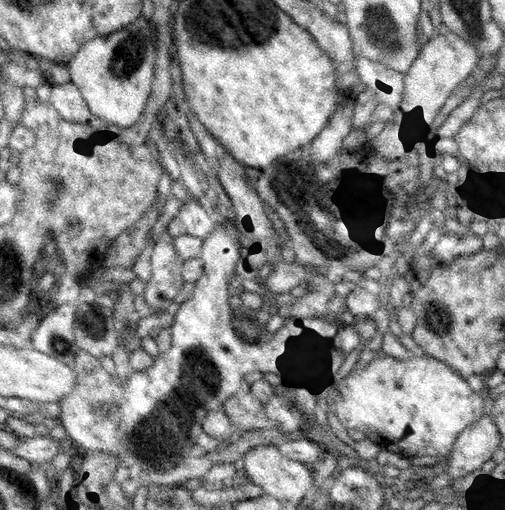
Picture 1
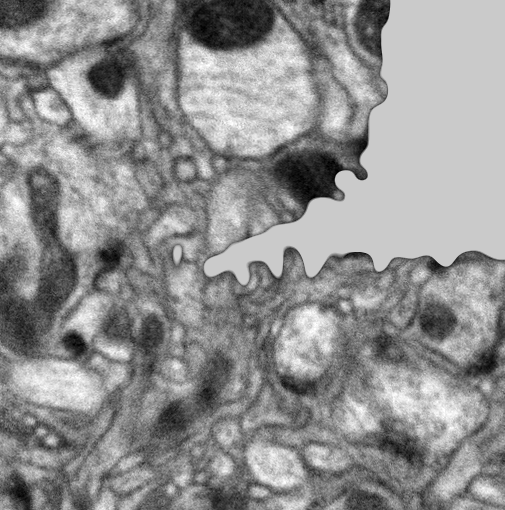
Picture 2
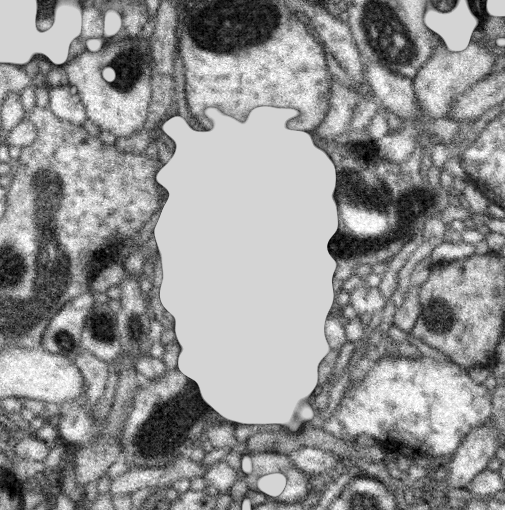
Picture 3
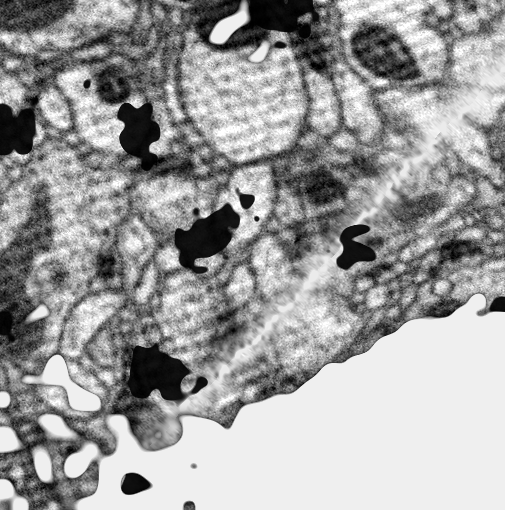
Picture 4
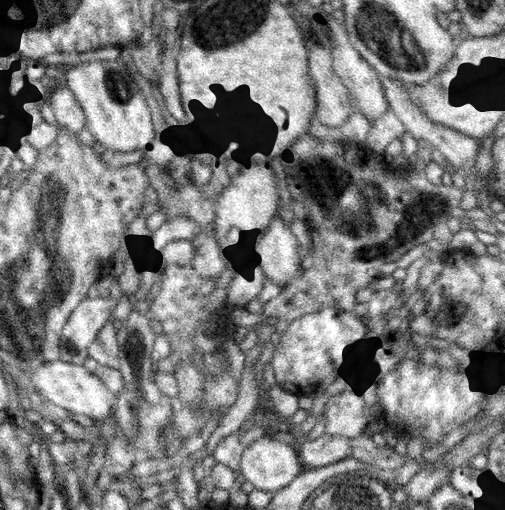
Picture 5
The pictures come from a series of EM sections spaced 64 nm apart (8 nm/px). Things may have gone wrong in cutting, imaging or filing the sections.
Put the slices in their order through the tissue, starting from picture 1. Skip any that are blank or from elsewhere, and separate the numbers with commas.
1, 3, 2, 5, 4

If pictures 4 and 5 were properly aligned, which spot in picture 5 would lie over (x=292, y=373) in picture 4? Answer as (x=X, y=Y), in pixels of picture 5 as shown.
(x=287, y=382)

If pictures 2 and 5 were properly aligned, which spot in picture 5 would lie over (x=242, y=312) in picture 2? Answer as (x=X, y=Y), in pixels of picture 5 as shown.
(x=236, y=322)

